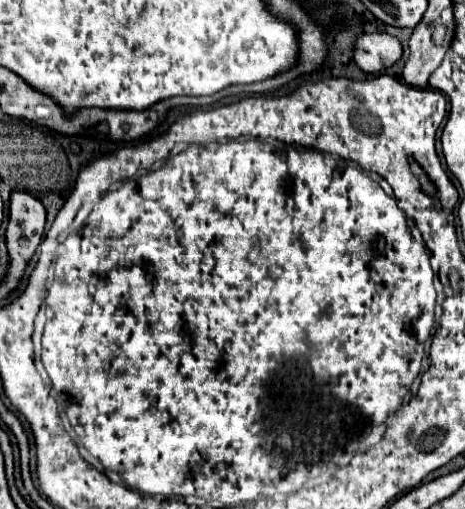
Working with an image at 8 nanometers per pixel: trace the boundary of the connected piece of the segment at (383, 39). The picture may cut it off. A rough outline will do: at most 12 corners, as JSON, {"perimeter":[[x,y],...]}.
{"perimeter":[[361,35],[355,63],[365,73],[381,73],[403,55],[387,35]]}

